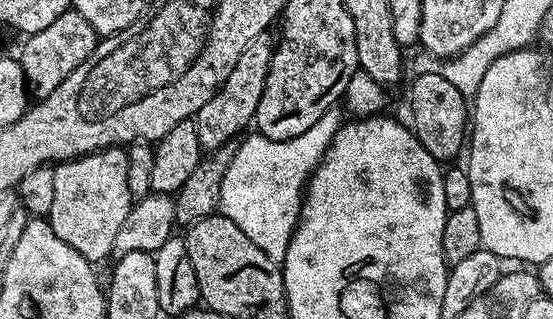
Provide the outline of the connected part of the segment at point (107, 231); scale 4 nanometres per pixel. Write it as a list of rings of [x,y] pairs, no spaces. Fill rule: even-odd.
[[[119,146],[117,148],[102,148],[98,152],[89,152],[86,156],[77,156],[75,160],[61,161],[54,168],[54,181],[56,186],[52,193],[52,210],[48,217],[52,230],[56,230],[56,238],[60,242],[68,242],[72,250],[91,262],[99,262],[114,251],[116,233],[128,218],[132,199],[128,190],[128,158],[127,149]]]

